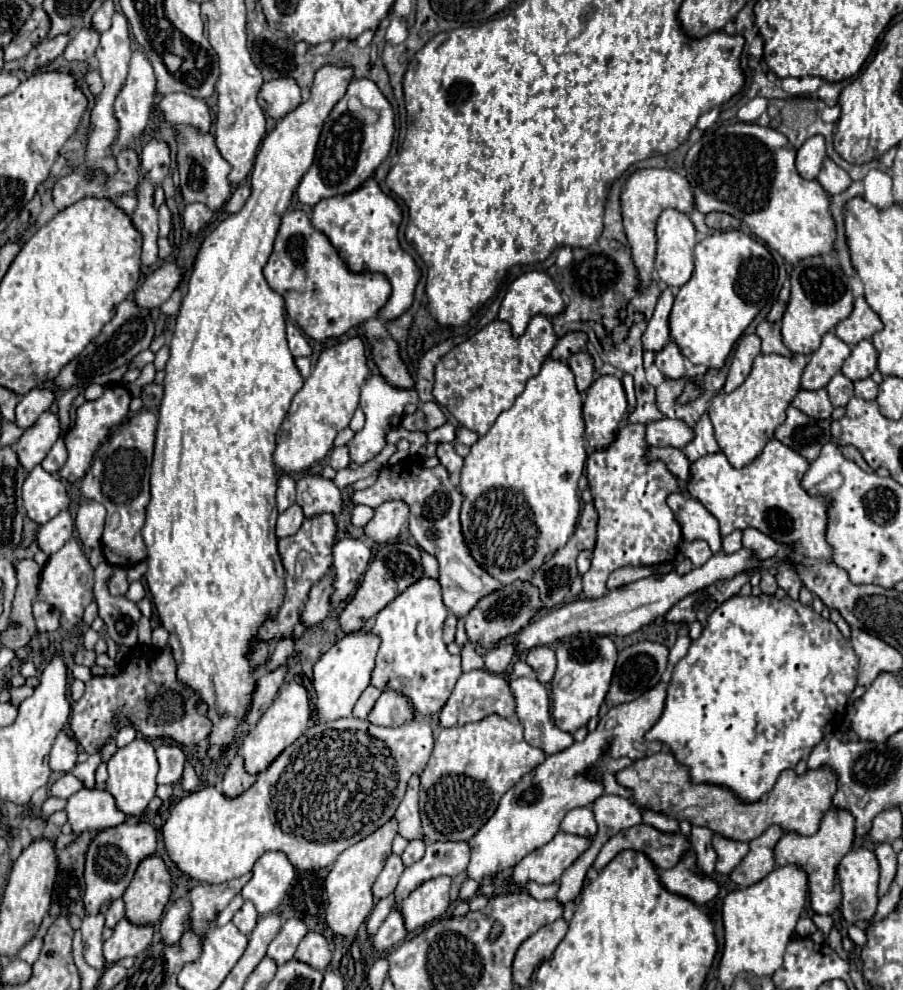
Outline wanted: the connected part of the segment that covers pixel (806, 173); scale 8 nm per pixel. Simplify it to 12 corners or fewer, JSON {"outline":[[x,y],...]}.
{"outline":[[822,134],[808,138],[796,154],[804,178],[816,178],[826,158]]}

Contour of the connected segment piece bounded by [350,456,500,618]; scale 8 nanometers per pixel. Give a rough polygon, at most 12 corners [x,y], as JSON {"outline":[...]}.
{"outline":[[442,464],[380,468],[352,504],[408,504],[408,530],[438,560],[442,600],[464,618],[500,582],[462,538],[464,498]]}

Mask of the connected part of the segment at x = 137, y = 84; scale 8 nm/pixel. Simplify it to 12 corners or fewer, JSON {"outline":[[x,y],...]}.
{"outline":[[134,50],[114,116],[120,148],[144,132],[150,118],[154,68]]}

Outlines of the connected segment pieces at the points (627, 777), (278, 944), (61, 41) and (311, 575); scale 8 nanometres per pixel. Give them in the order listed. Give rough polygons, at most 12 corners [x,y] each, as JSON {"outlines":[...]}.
{"outlines":[[[672,752],[618,772],[634,804],[750,842],[772,824],[812,836],[832,806],[830,766],[784,770],[748,804],[692,782]],[[298,918],[286,920],[268,956],[276,964],[288,962],[306,936],[308,926]],[[70,34],[46,38],[26,58],[24,70],[34,72],[60,56]],[[334,514],[306,518],[278,540],[288,574],[262,640],[292,634],[306,594],[332,566]]]}

